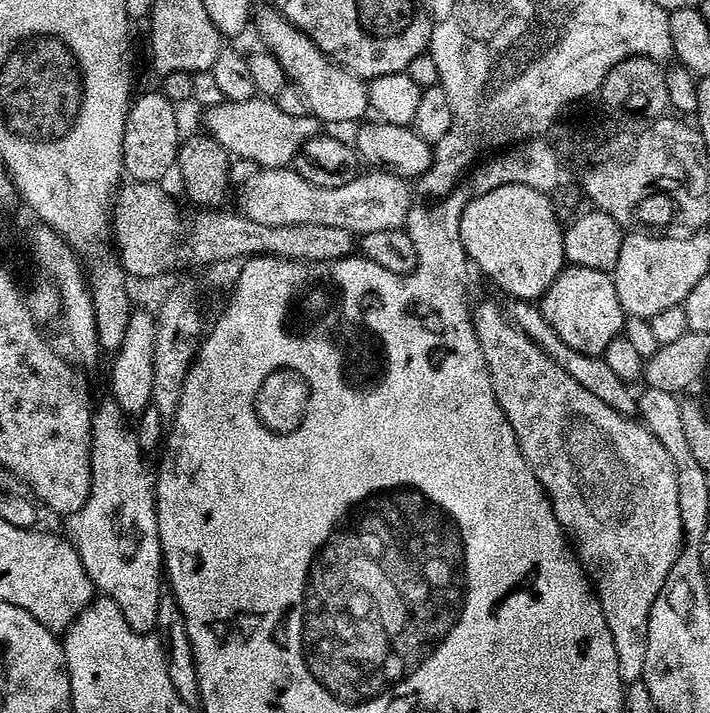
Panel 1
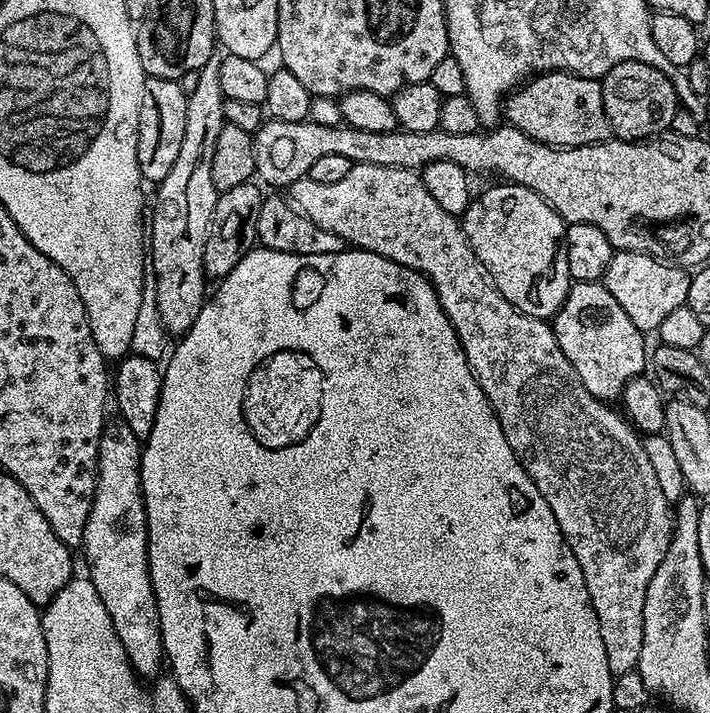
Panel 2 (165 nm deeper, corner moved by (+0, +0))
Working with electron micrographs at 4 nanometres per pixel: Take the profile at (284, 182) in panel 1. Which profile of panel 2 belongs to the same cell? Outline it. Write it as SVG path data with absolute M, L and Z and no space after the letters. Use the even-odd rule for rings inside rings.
M353 164L350 174L346 174L346 178L341 178L338 182L322 182L319 184L305 178L291 184L286 189L286 196L297 212L301 212L303 216L310 218L310 222L314 222L322 230L330 230L334 234L338 234L338 238L342 238L345 245L356 250L373 252L382 258L392 260L395 264L401 264L410 270L420 272L432 283L440 299L442 310L448 315L454 330L458 334L470 370L476 375L476 380L484 391L488 404L496 412L498 422L502 426L502 434L506 434L506 442L510 442L516 459L520 461L521 466L526 470L526 474L542 494L542 498L546 498L546 506L550 506L550 510L562 530L564 541L570 546L574 558L578 558L578 566L582 566L586 590L590 594L590 602L594 606L594 614L598 618L602 630L602 642L606 646L606 663L610 665L613 677L637 671L642 654L646 590L650 586L654 572L658 570L658 566L662 563L667 547L670 546L673 513L670 511L666 494L662 494L662 489L658 487L658 478L654 478L654 470L650 466L650 458L646 458L646 450L641 437L634 431L631 423L617 409L616 413L612 406L609 406L605 401L597 400L595 396L590 394L590 390L586 390L586 386L582 386L582 378L578 378L574 366L570 366L570 358L566 358L566 354L562 354L548 320L539 320L537 316L525 316L496 289L494 278L490 278L486 266L482 266L482 262L478 262L478 258L466 238L461 221L450 215L446 210L442 210L442 206L438 206L438 202L434 202L434 194L430 194L430 190L426 190L423 179L413 169Z

